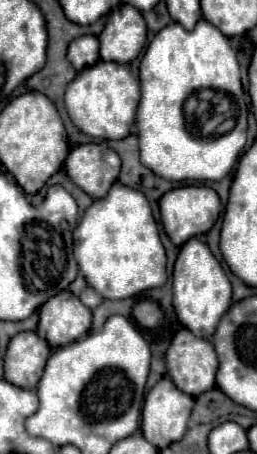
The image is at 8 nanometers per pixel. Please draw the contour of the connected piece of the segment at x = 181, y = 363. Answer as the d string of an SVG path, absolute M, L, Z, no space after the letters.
M181 328L167 348L165 368L167 376L183 390L185 394L199 396L215 386L217 354L209 340L191 334L187 328Z

